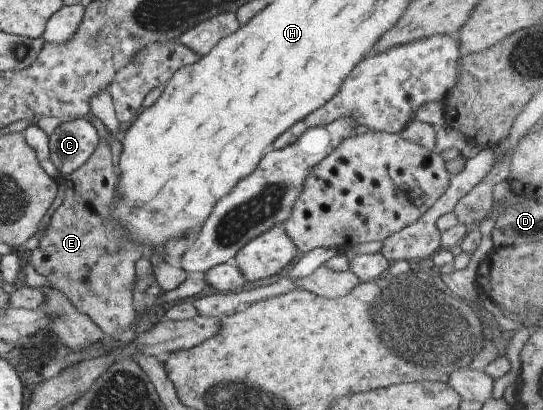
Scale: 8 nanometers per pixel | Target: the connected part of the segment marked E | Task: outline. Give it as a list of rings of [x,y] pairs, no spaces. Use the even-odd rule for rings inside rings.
[[[98,143],[80,167],[62,177],[62,202],[48,217],[38,244],[28,257],[34,271],[86,314],[104,335],[116,336],[114,346],[134,337],[134,330],[130,329],[136,313],[131,292],[134,263],[146,254],[144,247],[130,242],[121,224],[109,217],[109,209],[117,200],[117,173],[108,145]]]

